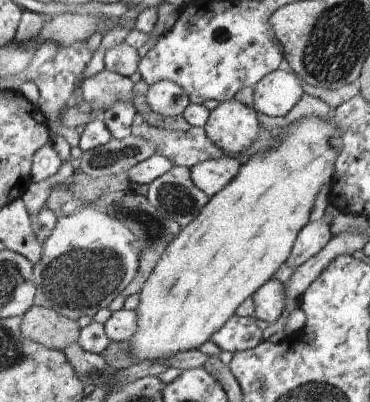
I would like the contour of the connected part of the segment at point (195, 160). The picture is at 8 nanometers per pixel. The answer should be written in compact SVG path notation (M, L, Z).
M139 114L133 122L134 136L143 137L156 144L159 153L168 156L176 165L193 166L212 158L227 156L207 132L206 127L193 127L188 131L167 130L150 125Z

